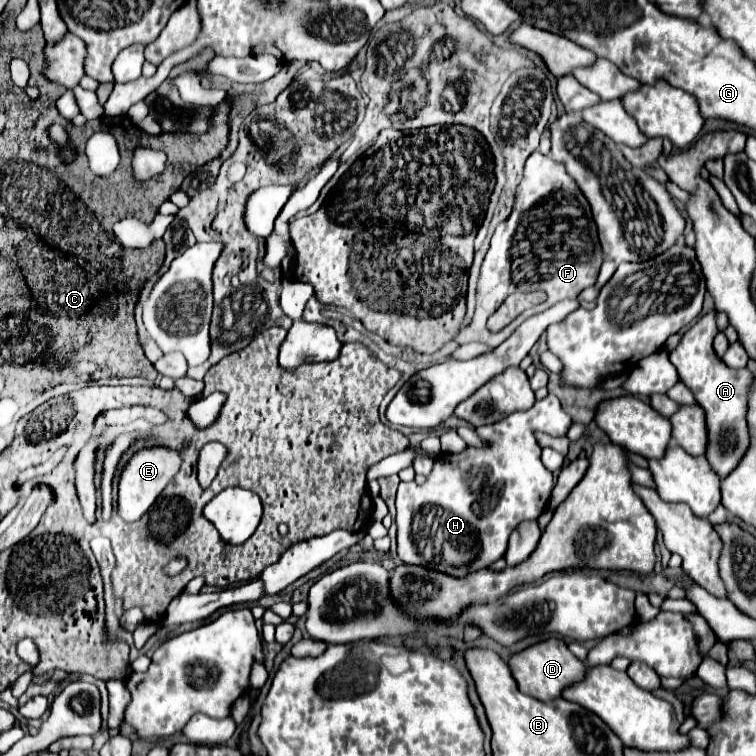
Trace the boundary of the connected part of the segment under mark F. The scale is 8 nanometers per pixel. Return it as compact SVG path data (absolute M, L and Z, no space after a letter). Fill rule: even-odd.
M532 152L524 166L524 178L516 188L516 200L510 216L496 226L496 232L490 240L490 248L484 256L478 288L476 288L476 312L472 322L462 328L454 342L484 342L496 346L506 340L526 318L544 312L560 300L576 298L584 288L594 286L598 270L602 264L602 246L598 242L596 224L592 220L590 204L576 186L576 182L566 174L564 164L554 162L552 158ZM548 220L548 222L546 222ZM514 280L540 280L534 284L524 282L524 290L544 290L548 300L536 306L530 312L520 314L512 324L492 334L486 330L488 316L506 300L512 292L518 290ZM516 288L516 290L514 290Z

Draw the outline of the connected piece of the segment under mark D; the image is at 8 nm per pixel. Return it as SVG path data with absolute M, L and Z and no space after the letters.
M548 638L542 640L538 644L532 644L528 648L524 648L522 652L516 652L510 656L508 666L512 670L512 676L516 676L518 688L520 692L538 698L538 700L554 700L562 694L562 690L578 680L584 678L586 674L586 666L584 662L580 662L564 644L562 638Z

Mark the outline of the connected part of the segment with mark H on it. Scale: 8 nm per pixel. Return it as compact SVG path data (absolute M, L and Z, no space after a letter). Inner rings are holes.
M548 394L544 400L536 402L526 412L508 414L504 420L478 426L476 434L488 444L482 448L468 446L458 454L440 454L434 462L434 468L424 484L416 482L400 482L396 496L396 542L398 542L398 558L404 564L424 564L438 572L446 572L452 576L466 576L474 570L488 568L492 562L504 556L510 532L522 522L538 518L550 500L550 492L554 486L553 474L541 463L542 446L536 440L536 432L550 434L554 438L566 436L572 420L562 410L560 400L554 394ZM468 480L474 480L474 494L470 496Z

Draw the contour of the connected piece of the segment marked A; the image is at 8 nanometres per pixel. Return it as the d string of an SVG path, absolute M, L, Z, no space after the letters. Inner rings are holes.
M716 310L702 316L684 334L682 342L670 352L670 362L674 364L678 378L692 390L696 402L706 412L708 452L704 458L720 478L726 478L744 458L744 448L748 448L748 422L744 420L744 412L748 410L748 384L752 382L752 374L748 370L732 370L716 356L712 348L712 340L718 334L714 312Z

